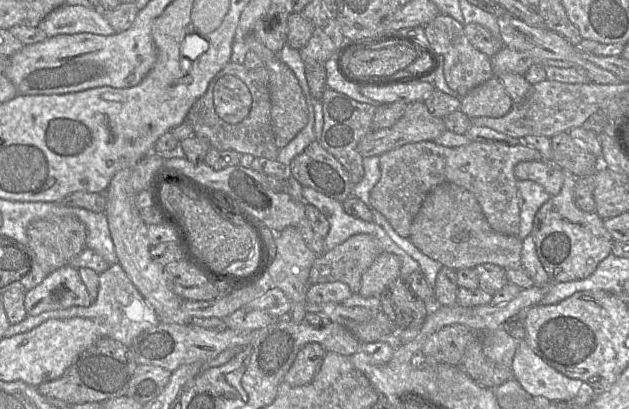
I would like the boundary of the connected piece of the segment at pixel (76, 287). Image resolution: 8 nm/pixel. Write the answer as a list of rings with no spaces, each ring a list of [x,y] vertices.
[[[69,265],[55,270],[39,285],[26,291],[24,299],[27,316],[72,306],[88,307],[91,304],[92,300],[78,269]]]

